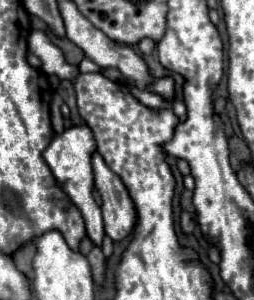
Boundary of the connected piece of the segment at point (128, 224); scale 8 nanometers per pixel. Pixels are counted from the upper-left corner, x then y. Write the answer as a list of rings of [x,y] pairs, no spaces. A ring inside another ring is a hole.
[[[93,152],[91,166],[93,166],[95,188],[99,190],[103,200],[101,212],[103,212],[105,232],[111,236],[111,240],[119,242],[125,236],[129,236],[135,228],[135,206],[121,178],[107,168],[99,152]]]

